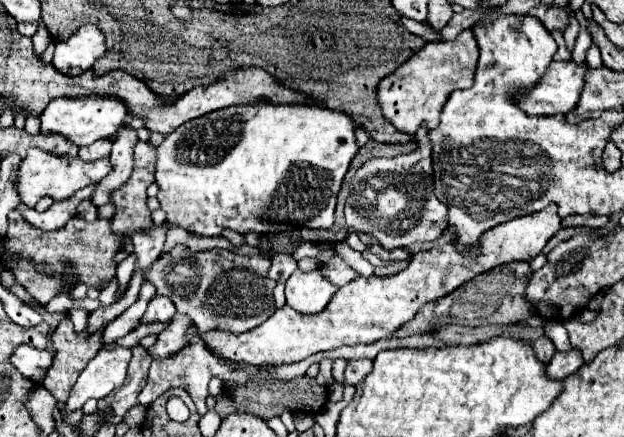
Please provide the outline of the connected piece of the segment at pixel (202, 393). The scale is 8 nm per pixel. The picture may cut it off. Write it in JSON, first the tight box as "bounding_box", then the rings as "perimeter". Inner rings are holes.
{"bounding_box":[140,330,232,418],"perimeter":[[[190,330],[190,344],[172,358],[153,360],[148,372],[146,386],[140,392],[140,404],[142,406],[150,406],[160,394],[164,394],[170,388],[184,388],[192,396],[192,400],[194,400],[194,404],[198,408],[198,416],[202,418],[206,414],[206,398],[208,398],[208,382],[210,382],[210,378],[220,378],[224,384],[230,384],[232,364],[226,364],[226,362],[218,360],[216,356],[210,356],[206,352],[202,340],[198,340],[196,332]]]}

